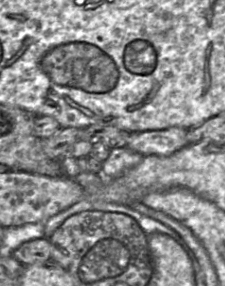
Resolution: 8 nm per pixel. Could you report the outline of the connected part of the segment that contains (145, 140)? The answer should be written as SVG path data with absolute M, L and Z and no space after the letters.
M171 127L130 133L126 147L144 156L169 156L188 145L188 130Z

